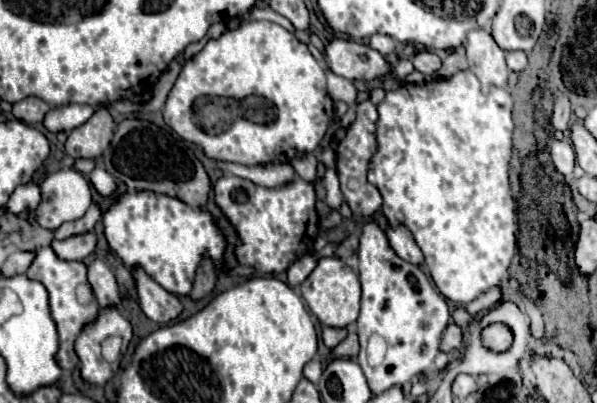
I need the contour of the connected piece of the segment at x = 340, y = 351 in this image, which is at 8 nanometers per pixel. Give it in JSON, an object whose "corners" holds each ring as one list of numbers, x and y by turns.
{"corners":[[349,328,349,336,341,344,337,344,331,350,331,354,335,358,357,358,357,354,359,354,359,340,357,340,355,328]]}

